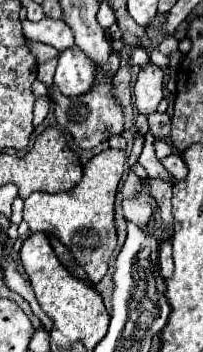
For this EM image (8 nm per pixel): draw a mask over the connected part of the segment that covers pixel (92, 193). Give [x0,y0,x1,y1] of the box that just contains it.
[23,149,127,283]

